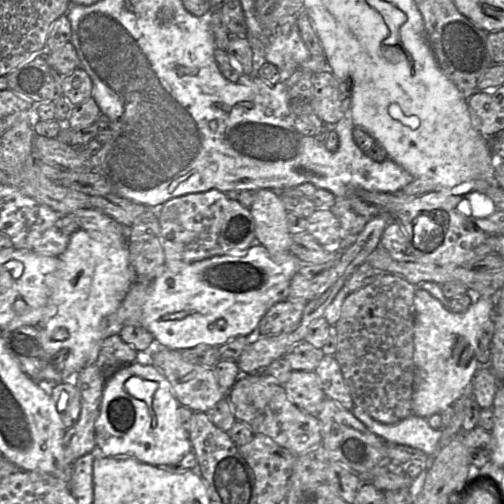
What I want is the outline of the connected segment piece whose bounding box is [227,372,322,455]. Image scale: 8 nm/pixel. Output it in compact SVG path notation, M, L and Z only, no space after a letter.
M264 372L262 375L241 373L228 392L227 399L236 421L249 424L254 434L264 434L296 455L306 454L321 445L321 424L318 418L299 409L287 396L284 385Z

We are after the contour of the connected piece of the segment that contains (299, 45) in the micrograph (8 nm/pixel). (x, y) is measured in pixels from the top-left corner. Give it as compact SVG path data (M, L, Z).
M296 23L288 35L271 35L271 40L266 48L265 60L275 65L287 80L299 65L311 56L305 45Z

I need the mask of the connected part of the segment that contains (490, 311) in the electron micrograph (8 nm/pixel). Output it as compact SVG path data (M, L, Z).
M416 288L414 296L414 390L412 395L413 415L429 418L433 414L441 414L449 406L471 390L471 382L479 369L479 340L485 324L494 321L494 303L492 297L480 297L472 302L464 313L447 310L430 293Z

